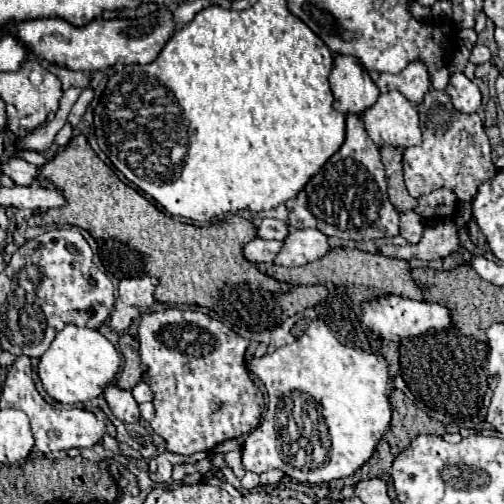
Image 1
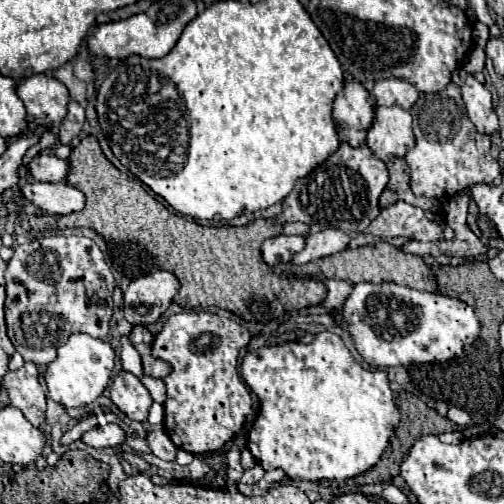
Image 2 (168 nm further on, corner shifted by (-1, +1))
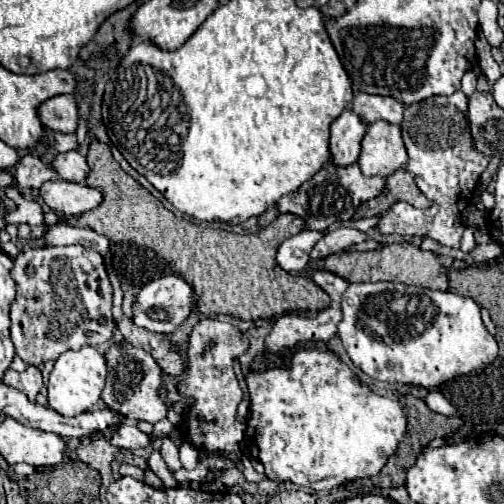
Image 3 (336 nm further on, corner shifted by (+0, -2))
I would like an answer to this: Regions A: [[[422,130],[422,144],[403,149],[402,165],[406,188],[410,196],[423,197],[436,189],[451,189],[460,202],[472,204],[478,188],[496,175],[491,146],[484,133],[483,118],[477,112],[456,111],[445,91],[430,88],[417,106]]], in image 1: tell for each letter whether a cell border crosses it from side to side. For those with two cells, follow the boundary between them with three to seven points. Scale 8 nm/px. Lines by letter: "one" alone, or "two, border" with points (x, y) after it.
A: one

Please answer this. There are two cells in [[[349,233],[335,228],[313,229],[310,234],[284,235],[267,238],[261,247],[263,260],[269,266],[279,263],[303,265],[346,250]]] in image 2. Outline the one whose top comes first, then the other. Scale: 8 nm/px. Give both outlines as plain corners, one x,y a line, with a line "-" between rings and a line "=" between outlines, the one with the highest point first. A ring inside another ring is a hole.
335,228
329,229
313,229
310,234
306,235
305,247
302,252
294,254
291,263
295,265
303,265
324,258
324,256
331,256
346,250
349,246
349,233
344,230
=
284,235
267,238
261,247
263,260
269,266
279,263
291,263
294,254
302,252
305,247
304,235

